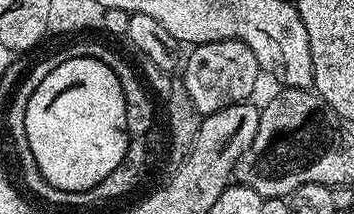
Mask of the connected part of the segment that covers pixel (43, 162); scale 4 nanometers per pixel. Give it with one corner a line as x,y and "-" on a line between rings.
95,58
73,59
58,65
29,99
29,108
25,111
25,136
41,176
58,189
80,193
105,180
125,156
128,143
125,92
121,92
121,80
117,80
113,68

